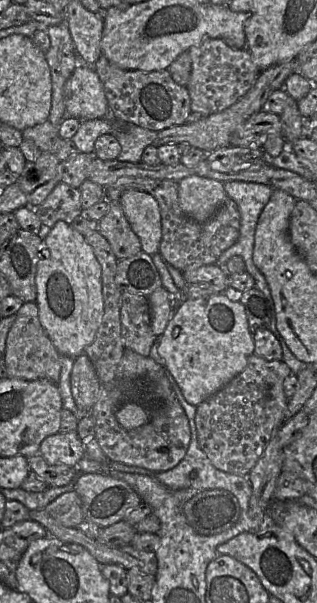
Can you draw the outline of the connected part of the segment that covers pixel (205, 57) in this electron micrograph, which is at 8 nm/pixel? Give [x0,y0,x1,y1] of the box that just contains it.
[186,39,261,118]

